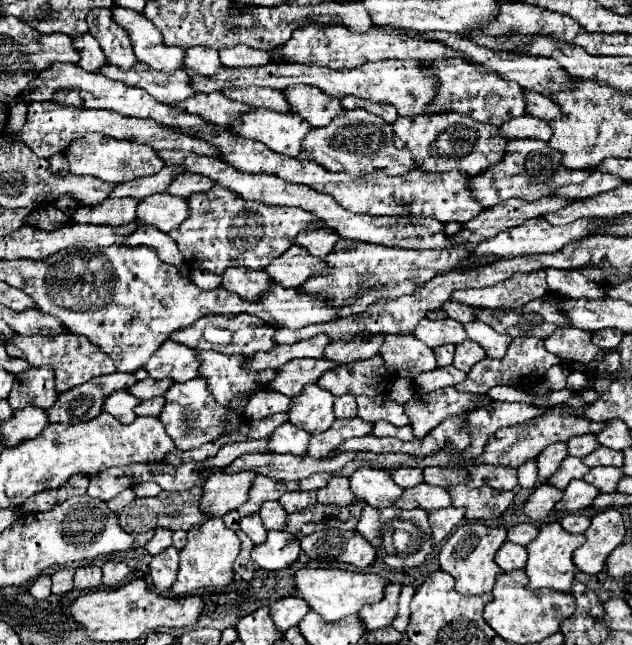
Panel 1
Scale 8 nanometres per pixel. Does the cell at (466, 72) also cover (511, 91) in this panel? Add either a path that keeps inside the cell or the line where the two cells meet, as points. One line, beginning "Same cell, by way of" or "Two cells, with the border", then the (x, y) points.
Same cell, by way of (466, 82)

